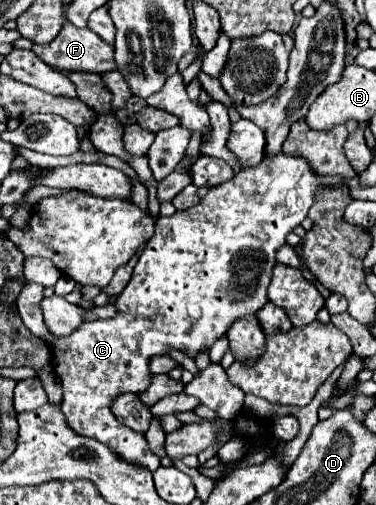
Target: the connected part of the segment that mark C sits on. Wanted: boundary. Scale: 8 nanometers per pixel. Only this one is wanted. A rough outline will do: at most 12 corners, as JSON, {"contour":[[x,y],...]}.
{"contour":[[277,153],[155,221],[113,319],[49,335],[79,435],[151,473],[111,411],[269,301],[323,185]]}

